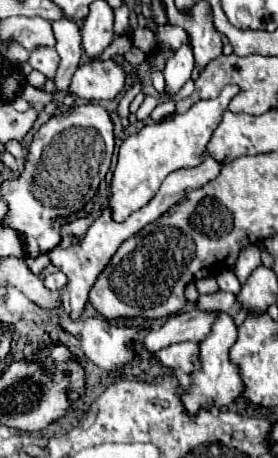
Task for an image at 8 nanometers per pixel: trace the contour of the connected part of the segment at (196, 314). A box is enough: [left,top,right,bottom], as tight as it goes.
[144,308,218,352]

